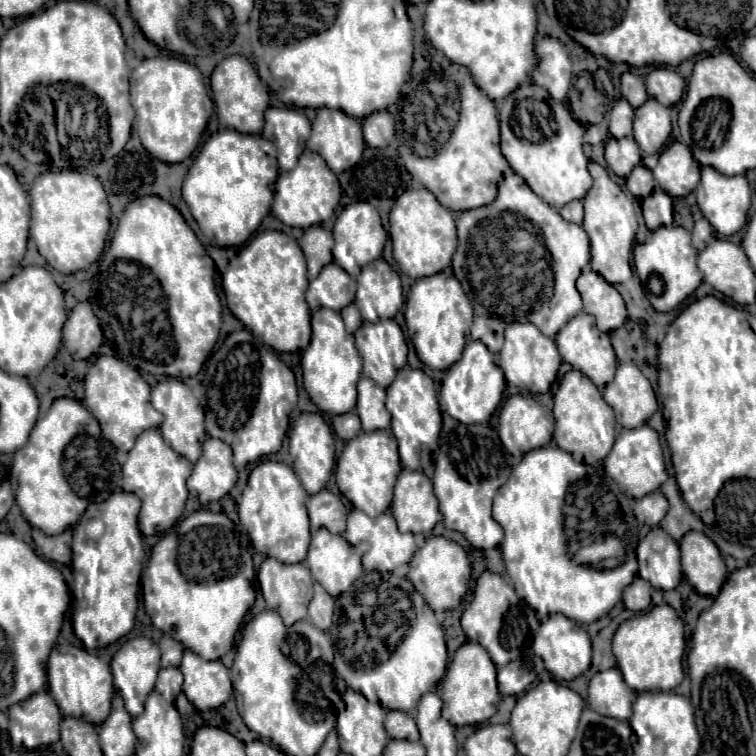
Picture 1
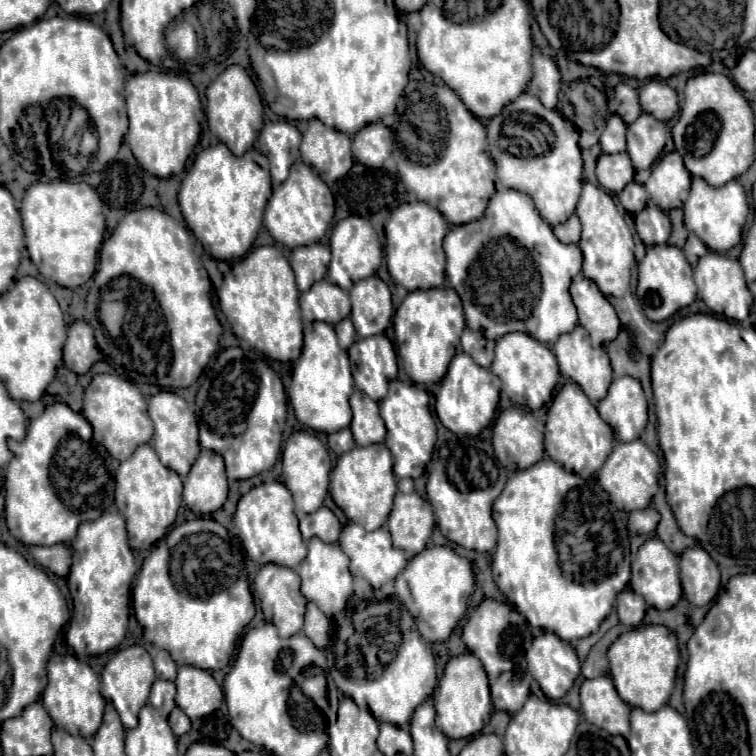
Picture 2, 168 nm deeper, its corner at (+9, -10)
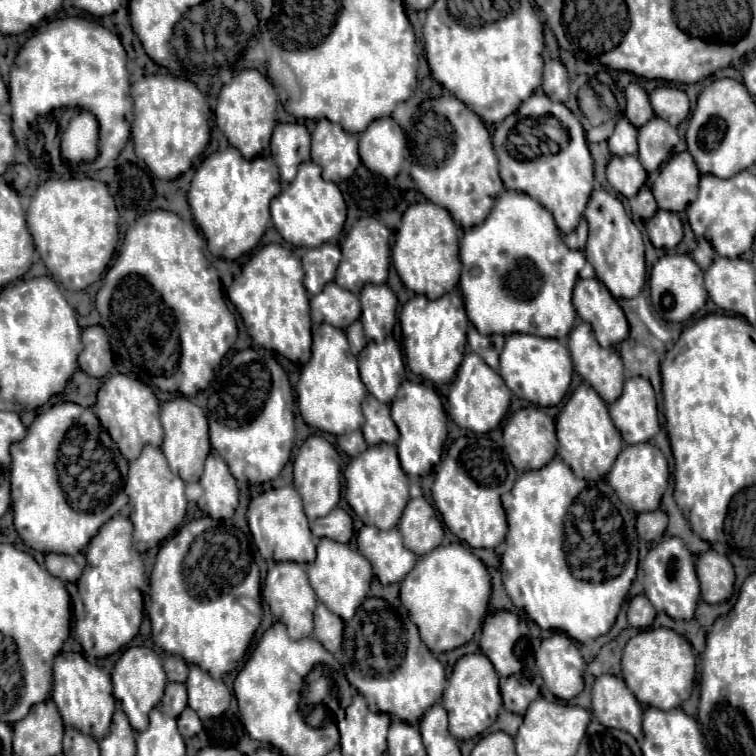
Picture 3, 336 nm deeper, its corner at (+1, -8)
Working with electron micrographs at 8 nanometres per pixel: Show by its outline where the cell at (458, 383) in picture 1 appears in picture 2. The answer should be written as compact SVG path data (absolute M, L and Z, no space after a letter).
M461 352L451 360L447 376L443 376L443 380L439 382L435 396L435 414L441 420L441 424L453 434L477 436L495 420L499 409L500 388L500 380L491 370L475 364L471 356Z

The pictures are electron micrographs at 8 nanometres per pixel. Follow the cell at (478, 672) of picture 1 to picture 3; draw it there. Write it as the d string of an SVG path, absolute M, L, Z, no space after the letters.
M467 654L457 660L449 684L443 692L443 708L449 714L449 730L459 740L479 736L497 720L501 708L499 678L485 654Z

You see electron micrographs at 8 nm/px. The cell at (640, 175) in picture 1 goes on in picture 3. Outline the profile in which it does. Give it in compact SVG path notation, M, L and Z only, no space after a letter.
M643 186L643 190L639 190L639 194L629 200L629 204L631 204L631 212L641 220L649 220L657 212L657 202L647 186Z

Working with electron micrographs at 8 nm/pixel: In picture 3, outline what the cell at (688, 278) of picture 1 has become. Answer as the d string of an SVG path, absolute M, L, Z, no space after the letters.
M667 254L659 258L651 268L649 288L655 312L667 322L683 322L697 310L701 310L707 302L707 290L703 286L703 270L687 254Z

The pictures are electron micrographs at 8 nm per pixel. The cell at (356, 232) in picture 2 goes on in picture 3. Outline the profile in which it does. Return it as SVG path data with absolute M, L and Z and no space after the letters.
M359 218L355 222L355 226L351 228L351 232L341 242L343 260L337 268L335 282L341 288L351 290L353 294L359 294L359 290L367 282L385 284L387 276L389 276L389 236L391 236L391 232L375 218Z

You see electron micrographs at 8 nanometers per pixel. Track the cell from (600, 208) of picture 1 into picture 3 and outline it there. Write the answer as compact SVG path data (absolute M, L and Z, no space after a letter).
M603 188L593 190L585 210L585 218L589 222L589 240L587 240L585 256L593 264L597 278L611 290L615 298L635 298L641 292L647 278L645 246L641 232L627 216L617 196L605 192Z

